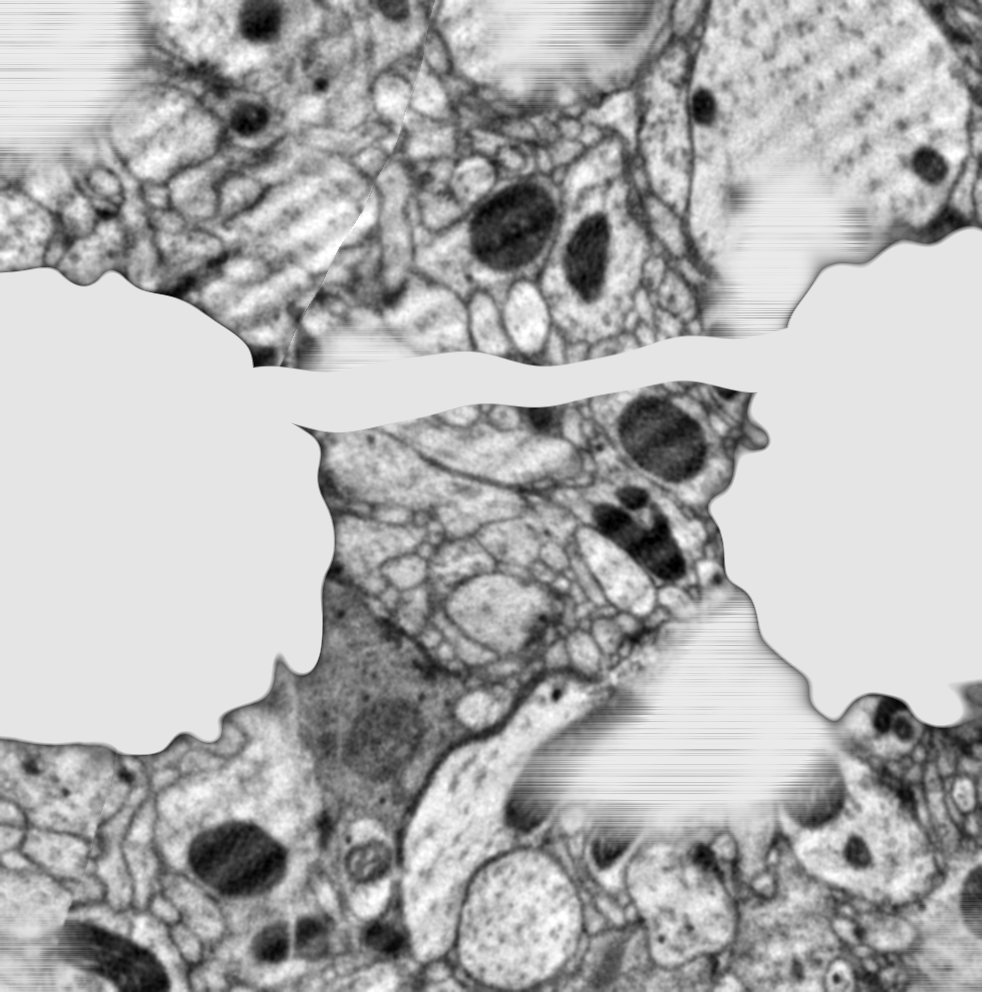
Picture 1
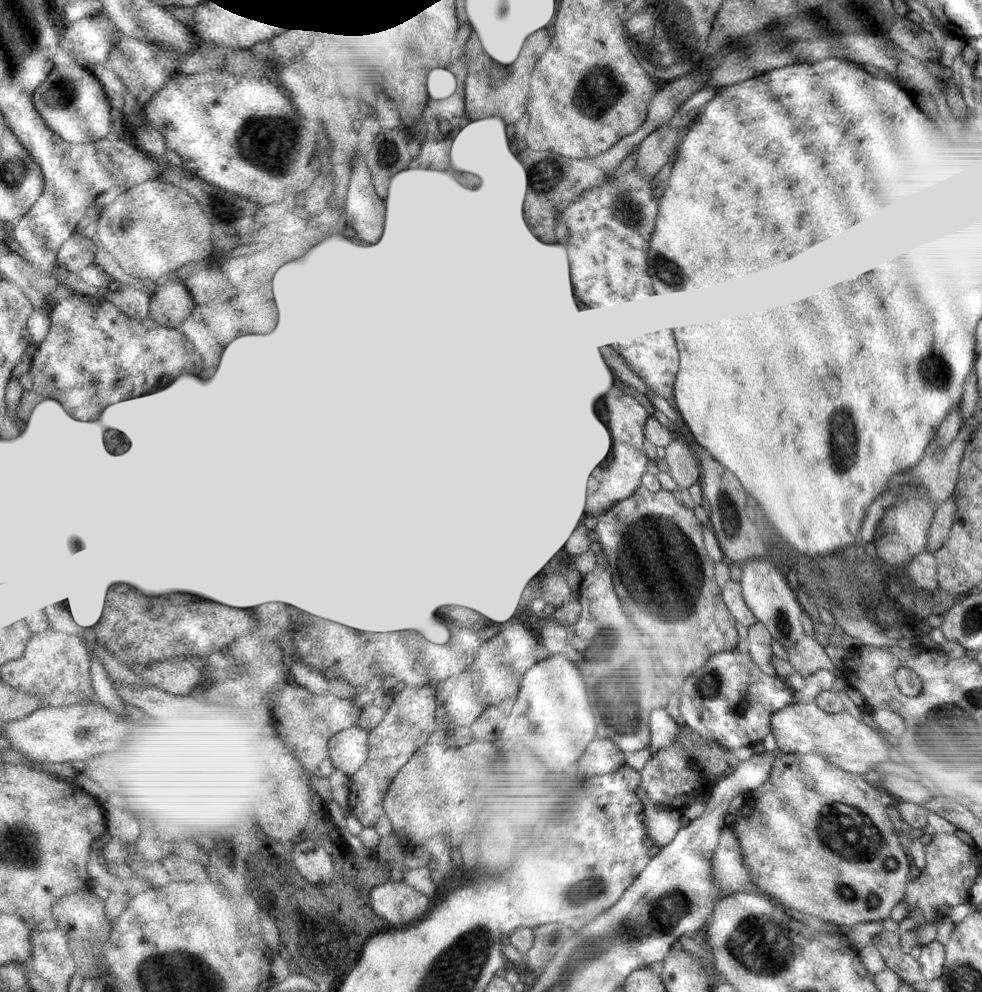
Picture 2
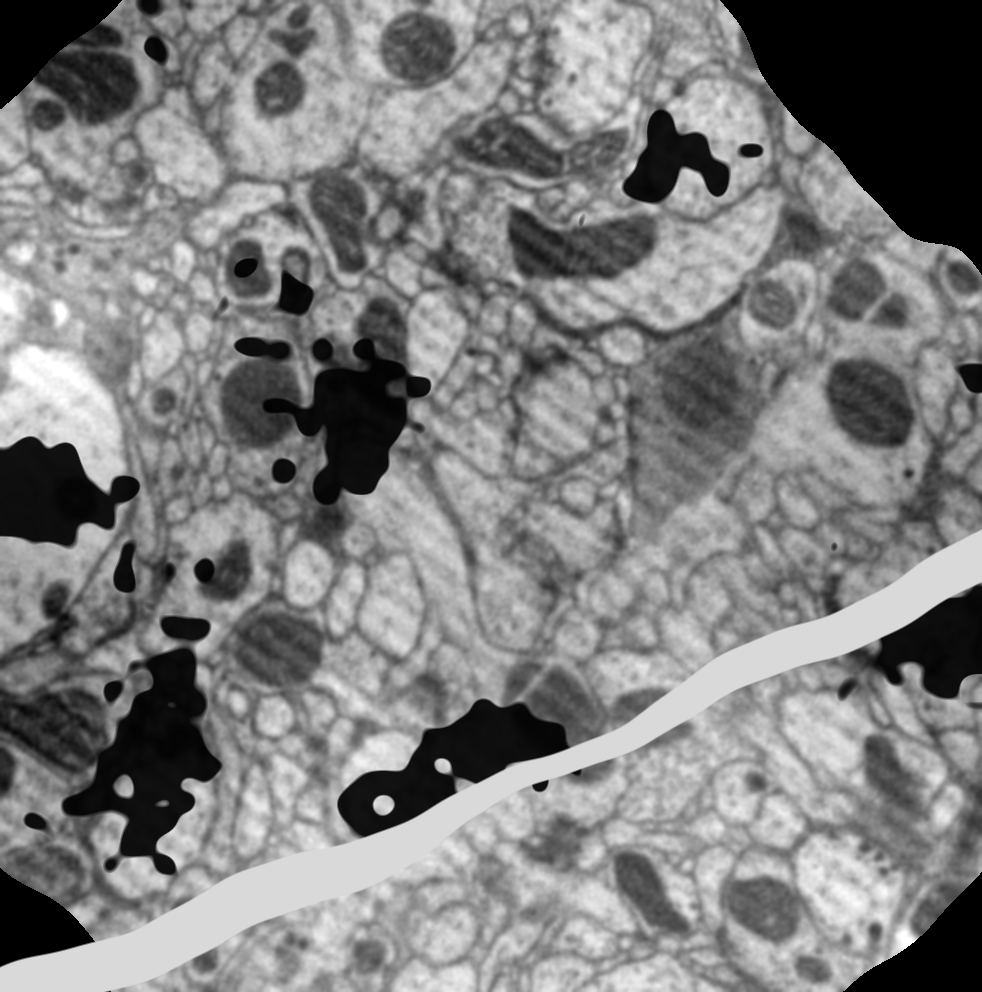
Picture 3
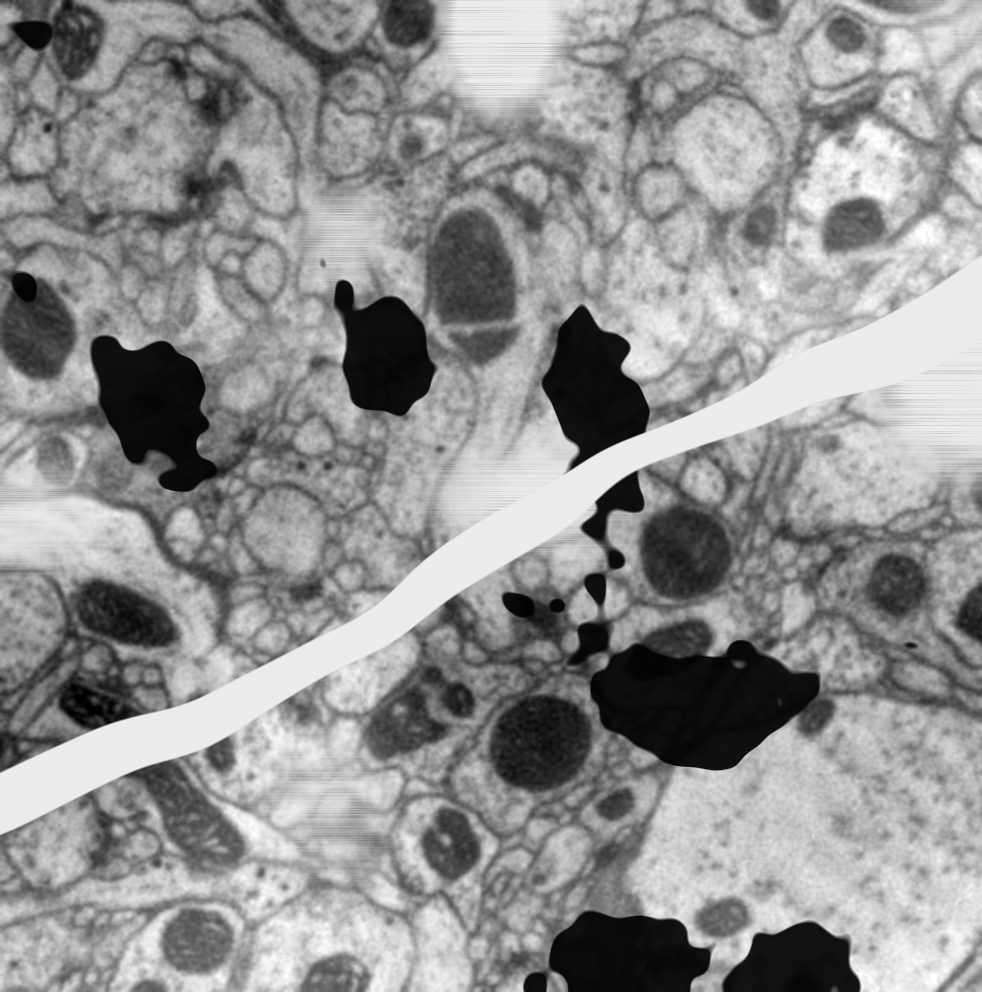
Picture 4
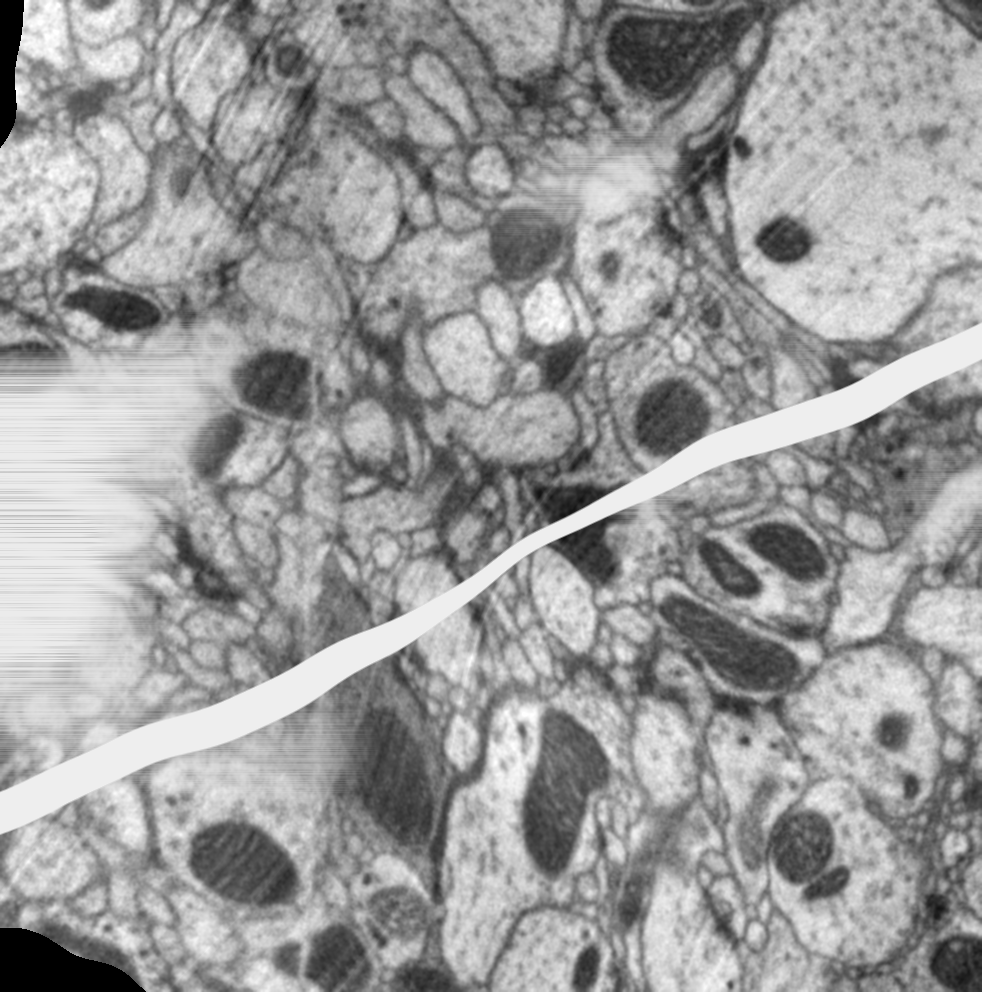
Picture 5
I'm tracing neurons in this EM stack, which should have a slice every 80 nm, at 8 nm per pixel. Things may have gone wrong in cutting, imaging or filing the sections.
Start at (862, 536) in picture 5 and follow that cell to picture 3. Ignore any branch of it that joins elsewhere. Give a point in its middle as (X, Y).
(184, 262)

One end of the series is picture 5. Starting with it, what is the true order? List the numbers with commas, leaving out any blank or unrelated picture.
5, 3, 1, 4, 2

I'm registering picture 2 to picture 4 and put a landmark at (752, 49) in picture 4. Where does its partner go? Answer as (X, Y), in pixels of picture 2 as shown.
(59, 184)

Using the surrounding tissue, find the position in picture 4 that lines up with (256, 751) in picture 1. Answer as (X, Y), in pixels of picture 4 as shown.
(144, 336)

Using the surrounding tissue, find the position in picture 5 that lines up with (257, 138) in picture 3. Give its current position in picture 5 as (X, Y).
(885, 681)

